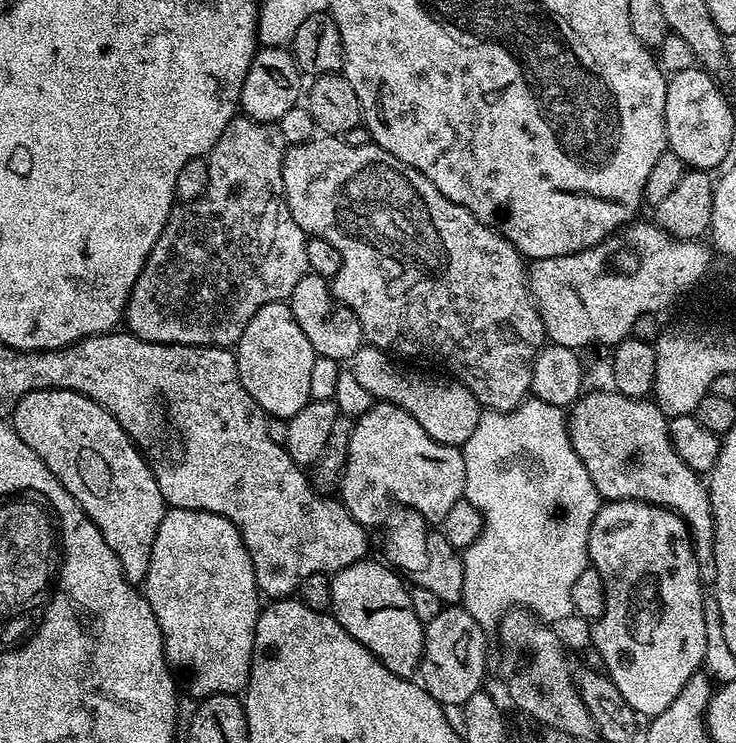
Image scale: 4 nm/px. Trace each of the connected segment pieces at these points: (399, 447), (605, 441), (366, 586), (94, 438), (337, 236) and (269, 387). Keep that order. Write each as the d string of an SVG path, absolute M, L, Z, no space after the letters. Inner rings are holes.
M376 402L365 416L355 421L349 438L344 471L338 477L339 484L340 503L359 524L364 525L365 529L372 530L375 524L383 525L389 519L388 503L391 500L397 500L402 506L401 509L416 512L429 524L436 526L439 525L439 520L447 521L457 507L455 504L464 500L464 454L459 447L430 438L430 434L426 434L426 430L422 430L422 426L418 426L418 422L414 422L414 418L406 414L406 410L393 404Z
M615 390L607 391L585 391L571 405L568 416L572 449L578 454L582 466L586 466L590 482L594 482L598 494L605 501L641 500L677 512L688 523L701 585L706 588L715 585L716 523L701 473L678 458L672 444L669 417L664 415L659 404L648 398L633 398Z
M365 558L335 573L331 577L330 612L346 630L346 634L353 636L362 646L366 646L366 650L370 650L370 654L377 656L382 666L386 666L386 670L405 678L412 678L417 675L424 653L424 625L420 623L418 614L414 614L414 606L410 606L410 591L407 587L404 588L405 581L391 567L380 564L375 564L372 558Z
M47 388L26 394L13 410L10 423L18 438L22 438L22 442L26 442L26 446L30 446L30 450L34 450L34 454L38 454L42 462L46 462L50 474L54 474L54 478L58 478L58 482L66 486L74 502L78 502L78 506L82 506L94 526L98 526L102 538L106 538L106 546L114 550L124 577L133 586L139 585L150 570L150 550L154 546L154 538L158 534L166 505L153 465L144 461L144 456L140 453L143 451L136 441L130 439L122 425L105 408L98 406L98 402L74 390Z
M324 134L319 138L308 140L305 144L291 145L285 151L282 166L284 197L290 206L294 222L298 222L298 226L305 234L330 242L330 246L334 246L334 250L342 254L342 270L338 270L335 280L331 281L332 293L340 303L356 315L358 322L364 328L365 341L371 347L383 348L385 352L395 354L397 357L421 356L424 360L433 360L434 363L441 364L445 368L443 371L451 374L461 384L465 384L485 409L508 412L518 407L529 395L532 386L532 361L546 343L544 319L540 317L540 309L532 299L532 291L528 289L528 268L525 257L521 256L519 250L496 229L482 223L470 210L447 200L442 190L438 190L438 186L430 182L430 178L406 166L406 162L398 162L394 154L382 150L373 143L370 146L346 146L346 142L336 134Z
M287 303L267 304L257 310L234 351L246 394L250 394L269 417L287 422L312 399L310 373L317 354Z

